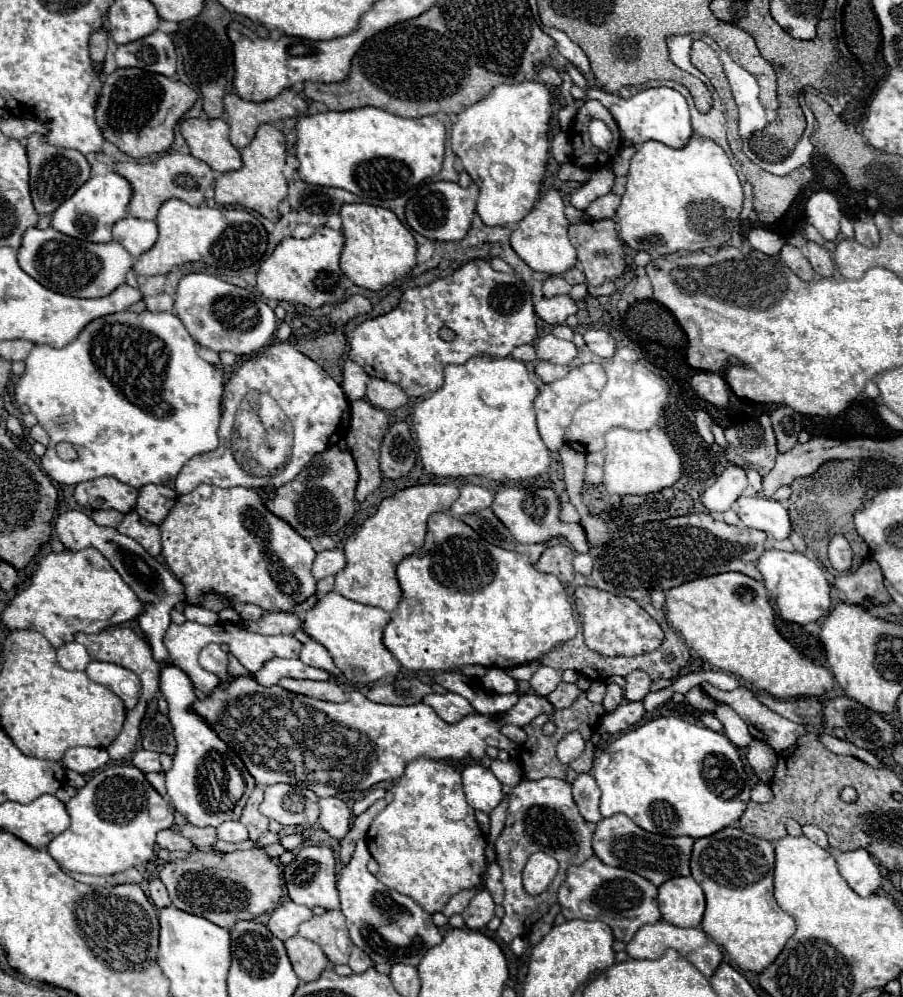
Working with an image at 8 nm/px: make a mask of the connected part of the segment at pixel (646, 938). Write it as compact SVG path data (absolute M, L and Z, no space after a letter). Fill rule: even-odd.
M656 922L656 924L646 924L642 926L634 938L626 944L626 954L630 958L644 958L644 960L656 960L662 952L666 952L668 948L678 950L688 962L692 962L706 978L710 978L714 974L714 970L718 968L718 964L722 962L722 952L720 948L714 944L714 940L708 938L706 932L702 932L700 928L678 928L666 922Z

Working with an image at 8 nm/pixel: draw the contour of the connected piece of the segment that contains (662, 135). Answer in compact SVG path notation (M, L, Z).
M660 86L660 88L648 88L644 92L638 92L632 98L620 98L616 94L608 94L604 90L598 90L600 98L596 98L598 88L594 88L594 92L590 94L590 100L598 100L602 102L614 116L622 140L626 144L642 144L648 140L656 140L662 142L670 148L684 148L688 144L688 140L692 138L692 124L690 124L690 112L688 112L688 104L686 98L672 88Z

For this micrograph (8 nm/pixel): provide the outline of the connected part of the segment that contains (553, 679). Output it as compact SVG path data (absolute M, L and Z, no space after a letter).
M540 666L530 678L530 686L536 696L548 696L552 690L556 690L560 682L562 682L562 674L550 666Z

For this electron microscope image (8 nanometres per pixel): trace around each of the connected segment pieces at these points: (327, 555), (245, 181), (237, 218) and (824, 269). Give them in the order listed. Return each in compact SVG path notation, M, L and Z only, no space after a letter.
M334 548L334 550L324 550L316 554L314 566L312 566L312 576L316 580L330 576L330 574L338 574L338 570L342 570L342 566L346 566L346 558L342 554L342 548Z
M262 124L254 136L254 140L240 150L242 152L242 168L236 172L226 172L216 180L216 202L218 204L238 204L248 210L254 210L262 214L264 218L278 222L280 212L278 204L286 198L288 186L286 178L282 174L282 168L286 164L286 140L280 130L276 130L272 124Z
M166 200L156 218L158 240L156 244L134 260L136 274L156 276L168 274L172 268L186 262L204 262L216 268L248 268L262 260L268 236L260 220L240 208L210 208L190 206L184 200Z
M808 242L806 244L806 256L808 256L808 262L812 264L814 272L828 278L834 274L834 262L832 262L832 256L830 252L824 248L824 246L818 246L816 242Z

